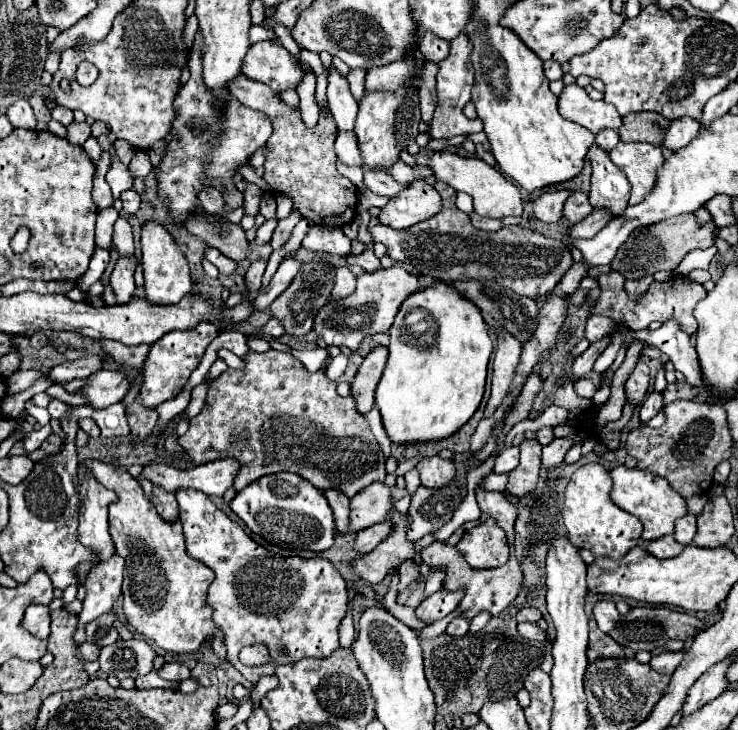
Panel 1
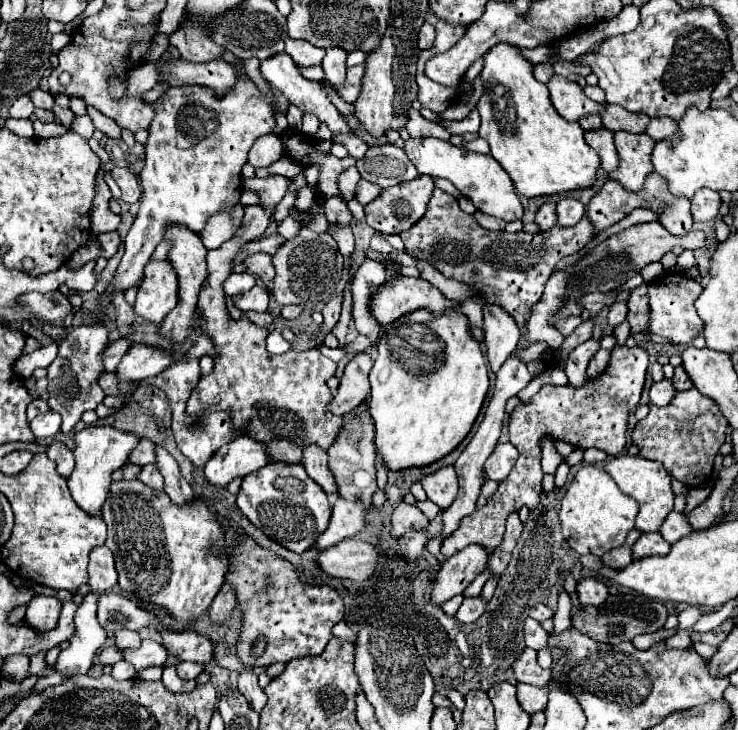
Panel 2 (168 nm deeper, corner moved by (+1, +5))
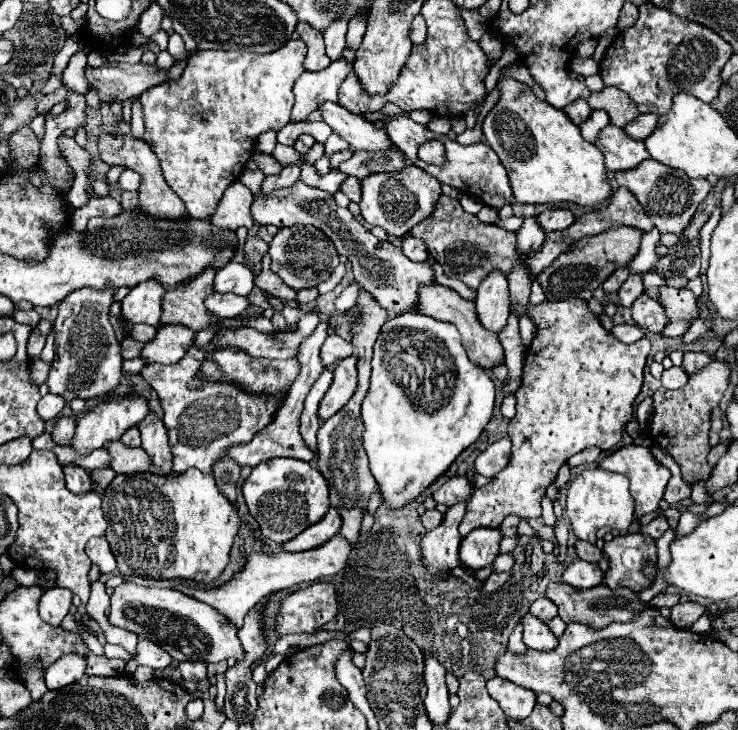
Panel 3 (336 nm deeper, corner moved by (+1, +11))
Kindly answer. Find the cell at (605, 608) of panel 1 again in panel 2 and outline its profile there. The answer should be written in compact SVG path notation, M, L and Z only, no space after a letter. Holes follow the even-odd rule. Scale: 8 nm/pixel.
M596 578L580 580L576 590L578 590L580 602L586 604L586 606L592 606L592 604L594 606L602 606L602 602L606 602L606 598L610 596L608 586L602 580L596 580Z

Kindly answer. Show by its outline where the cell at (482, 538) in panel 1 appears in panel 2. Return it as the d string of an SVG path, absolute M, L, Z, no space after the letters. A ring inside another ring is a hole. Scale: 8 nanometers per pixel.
M626 345L614 348L610 355L610 362L606 366L606 370L594 378L588 380L584 386L580 388L572 388L572 386L544 386L532 400L522 402L514 414L510 416L510 442L518 448L520 456L516 460L516 466L512 468L512 472L500 482L498 490L494 492L492 500L488 500L486 506L474 510L474 514L462 518L458 530L454 530L454 534L450 534L450 538L446 538L446 542L442 542L442 554L446 558L454 556L456 552L464 550L470 544L480 544L484 546L488 552L494 552L504 538L504 522L508 518L508 514L516 508L516 506L528 506L528 508L536 508L538 506L538 496L542 492L542 468L540 468L540 438L550 438L550 440L564 440L574 444L576 448L598 448L604 450L610 456L618 456L624 446L626 446L626 428L628 428L628 412L630 408L636 408L640 402L640 394L644 388L644 376L646 376L646 368L648 368L648 354L642 350L642 347L628 347Z

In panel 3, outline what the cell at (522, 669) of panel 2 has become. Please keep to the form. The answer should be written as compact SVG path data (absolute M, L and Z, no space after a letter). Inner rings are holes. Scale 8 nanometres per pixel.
M518 622L518 626L512 630L508 650L514 652L514 654L524 654L526 652L526 644L522 642L522 622Z

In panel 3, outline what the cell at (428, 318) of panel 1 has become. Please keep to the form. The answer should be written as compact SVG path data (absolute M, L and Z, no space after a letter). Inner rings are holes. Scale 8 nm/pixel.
M402 314L388 320L382 326L382 332L374 344L374 358L372 358L372 376L370 376L370 390L362 402L362 422L364 422L364 450L368 454L370 472L378 482L380 496L384 504L392 510L400 510L414 502L430 484L434 484L450 466L452 462L470 446L474 444L484 426L490 422L494 410L494 382L488 374L474 366L468 360L468 354L462 346L460 332L454 324L438 322L424 314ZM414 356L420 356L420 362L436 360L436 384L430 386L412 386L418 384L416 368L410 368L404 360L416 362Z

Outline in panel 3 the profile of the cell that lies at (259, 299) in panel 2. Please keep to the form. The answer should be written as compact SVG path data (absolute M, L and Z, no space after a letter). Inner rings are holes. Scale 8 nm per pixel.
M210 294L204 304L206 310L216 318L236 318L250 306L248 298L234 294Z

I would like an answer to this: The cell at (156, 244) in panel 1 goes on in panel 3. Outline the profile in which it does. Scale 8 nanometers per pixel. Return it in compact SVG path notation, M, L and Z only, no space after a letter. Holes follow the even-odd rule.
M156 280L138 284L122 300L120 320L126 320L128 324L160 326L164 292L166 292L166 288L160 282L156 282Z

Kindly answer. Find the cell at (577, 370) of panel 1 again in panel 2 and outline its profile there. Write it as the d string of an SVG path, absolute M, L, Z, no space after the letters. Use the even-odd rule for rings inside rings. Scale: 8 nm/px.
M616 302L616 304L612 304L612 306L610 306L610 312L608 312L608 326L610 326L610 328L616 328L620 322L624 322L626 312L628 312L626 302Z

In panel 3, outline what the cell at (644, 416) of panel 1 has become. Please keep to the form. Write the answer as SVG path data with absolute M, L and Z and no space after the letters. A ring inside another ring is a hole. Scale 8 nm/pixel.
M672 366L670 370L664 370L664 374L662 374L662 386L664 388L676 390L676 388L682 388L686 382L688 382L688 376L686 376L684 368Z

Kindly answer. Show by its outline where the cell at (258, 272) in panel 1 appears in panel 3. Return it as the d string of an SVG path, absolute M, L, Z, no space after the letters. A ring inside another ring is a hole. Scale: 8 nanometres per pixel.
M232 262L216 272L214 292L220 292L220 294L232 292L238 296L248 296L252 288L254 288L254 274L238 262Z

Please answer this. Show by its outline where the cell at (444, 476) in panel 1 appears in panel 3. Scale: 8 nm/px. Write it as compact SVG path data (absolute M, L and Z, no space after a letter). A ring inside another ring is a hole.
M454 476L444 486L438 488L438 492L434 494L434 500L438 504L454 506L454 504L460 504L462 500L468 500L470 496L472 496L470 480L464 478L464 476Z

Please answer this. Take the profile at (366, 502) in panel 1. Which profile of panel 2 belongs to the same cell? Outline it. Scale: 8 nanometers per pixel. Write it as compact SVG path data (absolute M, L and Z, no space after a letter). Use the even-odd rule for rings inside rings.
M338 498L332 506L332 518L326 532L316 540L316 548L324 550L352 538L366 528L366 516L368 510L362 506L362 502L344 502L344 498Z

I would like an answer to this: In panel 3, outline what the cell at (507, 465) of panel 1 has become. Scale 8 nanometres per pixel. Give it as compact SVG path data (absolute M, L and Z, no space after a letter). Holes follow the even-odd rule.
M500 438L494 444L490 444L478 458L476 458L476 472L492 478L496 476L502 468L506 468L508 460L510 460L510 440L508 438Z

